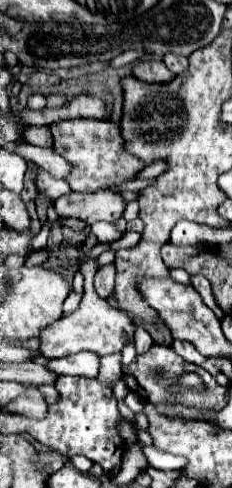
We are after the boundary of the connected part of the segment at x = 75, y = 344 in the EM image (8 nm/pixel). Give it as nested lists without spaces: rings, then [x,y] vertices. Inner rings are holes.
[[[87,260],[81,264],[81,272],[85,276],[85,294],[81,304],[77,306],[75,312],[71,314],[63,314],[59,320],[55,320],[55,324],[49,324],[47,328],[43,328],[43,332],[39,334],[39,352],[45,358],[63,358],[69,354],[77,354],[81,350],[93,352],[97,356],[107,356],[113,352],[121,352],[121,348],[133,340],[133,330],[135,324],[131,322],[131,318],[127,314],[123,314],[121,310],[115,310],[107,300],[99,298],[95,288],[93,288],[93,276],[95,276],[95,260]]]

